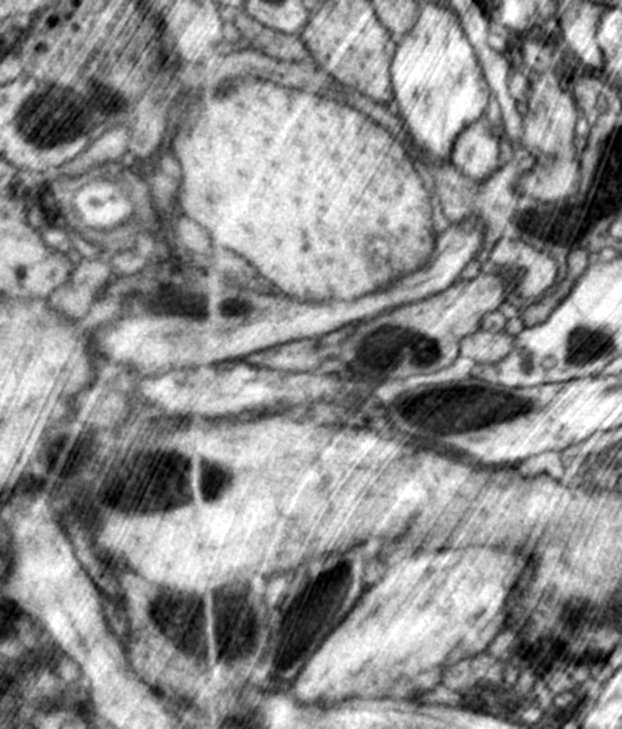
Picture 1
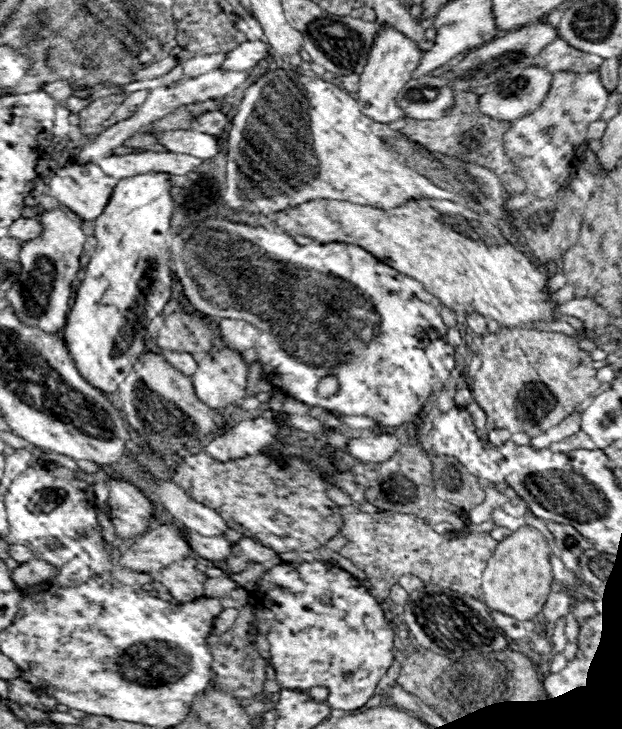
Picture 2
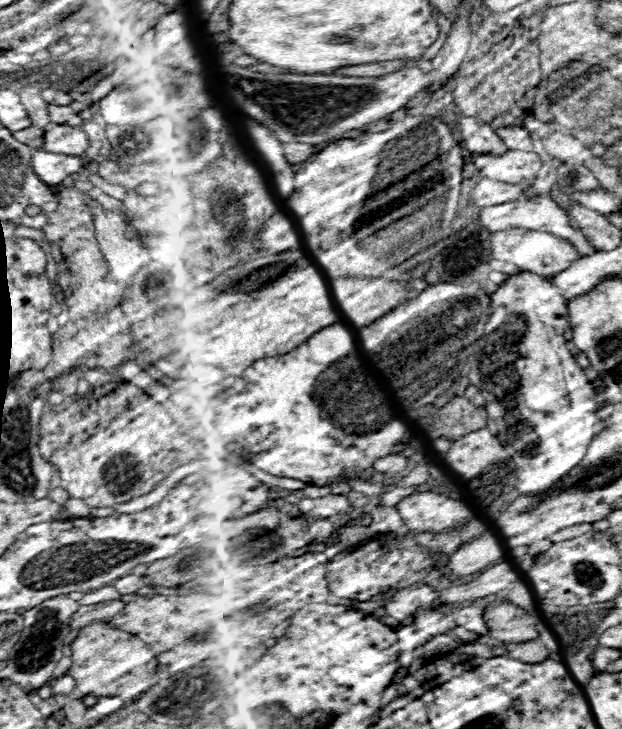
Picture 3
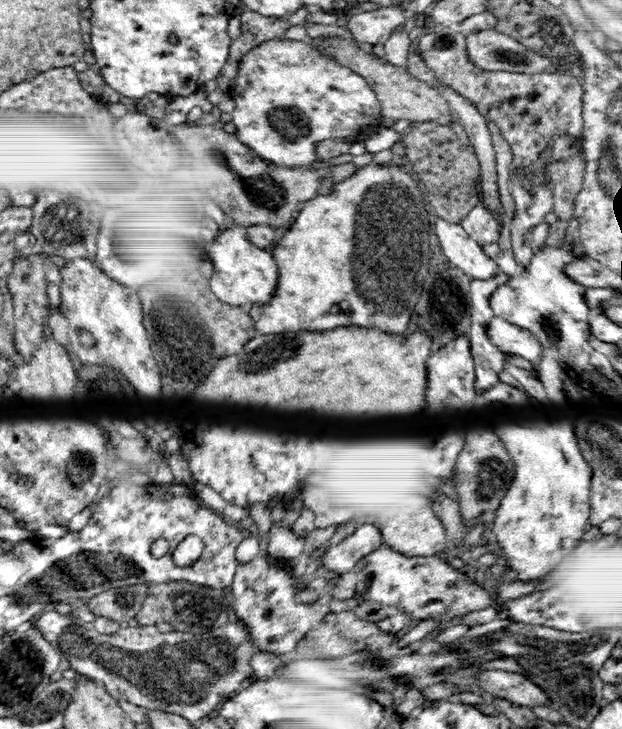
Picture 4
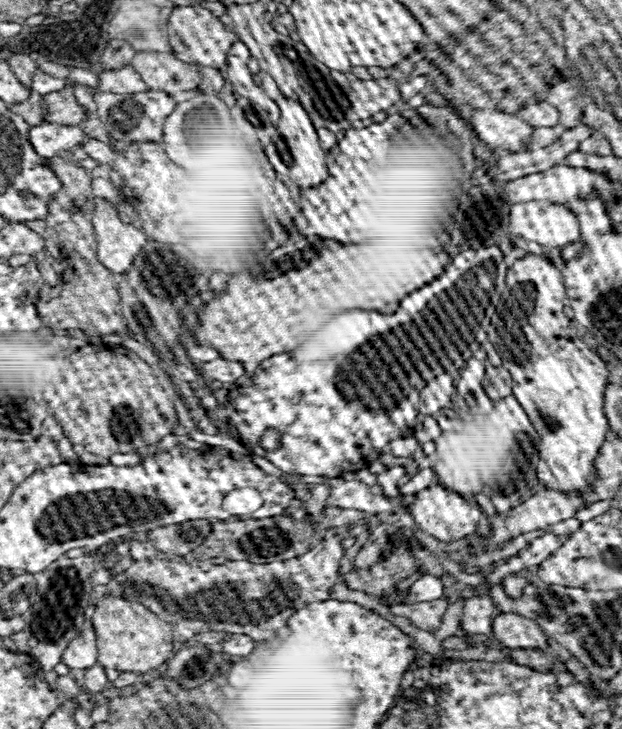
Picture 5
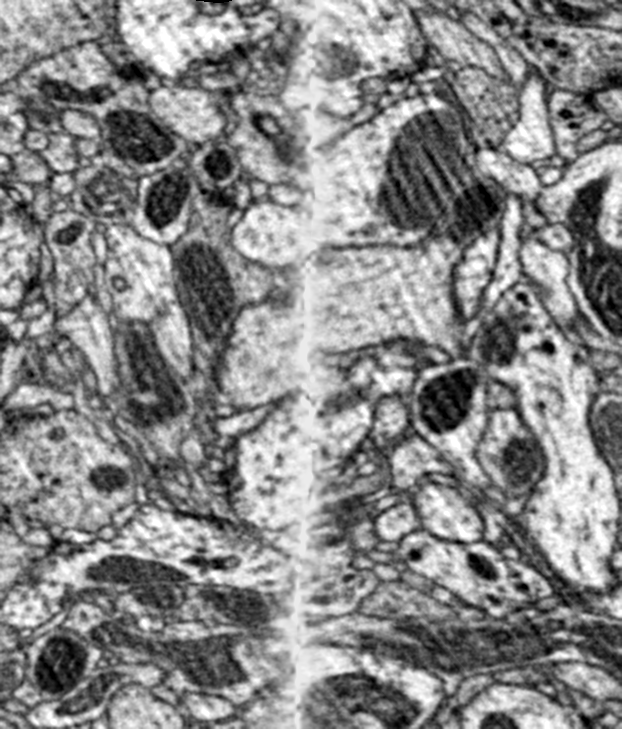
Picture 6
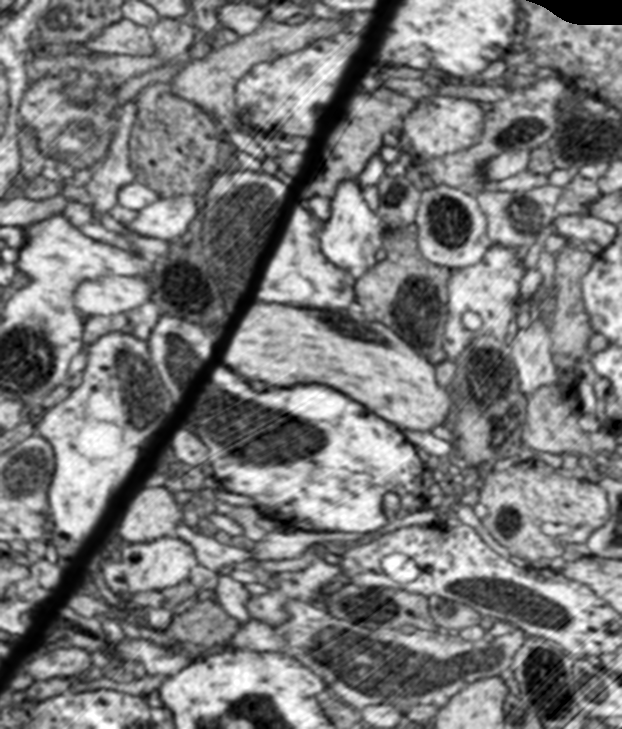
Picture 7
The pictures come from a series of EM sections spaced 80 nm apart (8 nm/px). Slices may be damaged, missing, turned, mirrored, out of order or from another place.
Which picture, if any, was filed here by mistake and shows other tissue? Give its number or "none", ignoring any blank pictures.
1

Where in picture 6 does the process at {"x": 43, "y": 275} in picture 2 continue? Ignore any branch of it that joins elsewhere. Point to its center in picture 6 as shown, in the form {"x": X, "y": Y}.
{"x": 614, "y": 290}

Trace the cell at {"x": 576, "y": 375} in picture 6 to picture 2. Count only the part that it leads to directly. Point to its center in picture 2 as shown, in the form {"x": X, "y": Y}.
{"x": 126, "y": 282}

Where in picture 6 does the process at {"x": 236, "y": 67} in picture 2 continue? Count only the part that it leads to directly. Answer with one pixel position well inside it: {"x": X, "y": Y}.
{"x": 517, "y": 177}

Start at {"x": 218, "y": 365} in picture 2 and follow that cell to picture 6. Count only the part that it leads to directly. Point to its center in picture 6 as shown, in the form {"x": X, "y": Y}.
{"x": 445, "y": 513}

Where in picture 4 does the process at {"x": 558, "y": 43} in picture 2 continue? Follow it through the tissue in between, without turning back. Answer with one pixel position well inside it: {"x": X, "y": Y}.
{"x": 64, "y": 225}

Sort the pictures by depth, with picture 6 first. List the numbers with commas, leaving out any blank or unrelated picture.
6, 4, 7, 5, 3, 2

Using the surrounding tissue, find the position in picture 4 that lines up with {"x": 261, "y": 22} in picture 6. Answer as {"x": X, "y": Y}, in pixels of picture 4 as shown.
{"x": 215, "y": 53}

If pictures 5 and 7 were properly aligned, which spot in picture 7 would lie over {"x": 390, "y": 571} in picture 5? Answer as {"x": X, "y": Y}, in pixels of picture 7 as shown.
{"x": 209, "y": 614}

